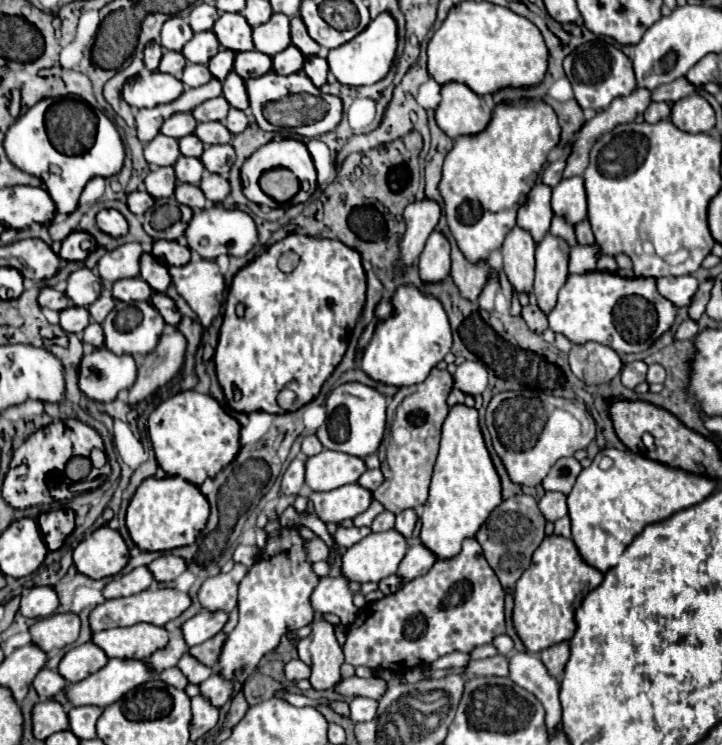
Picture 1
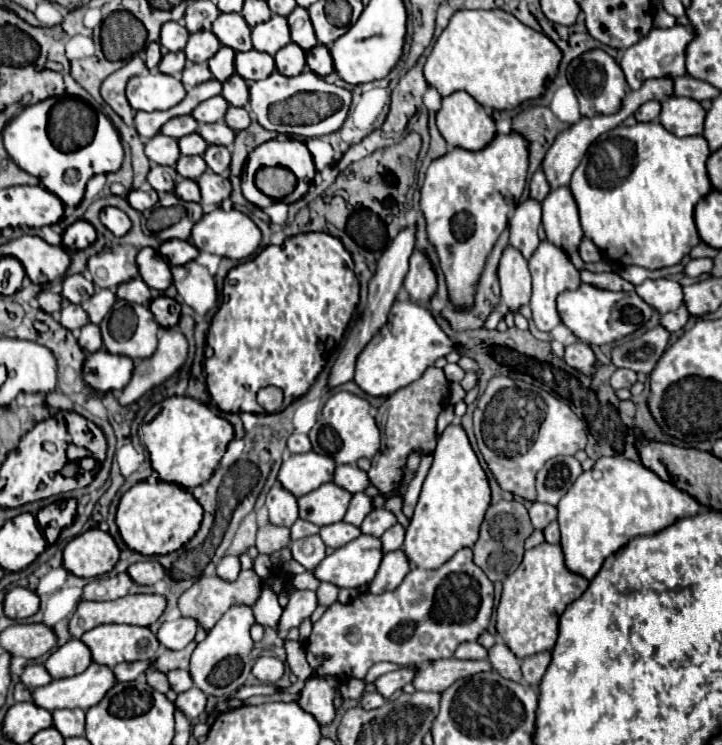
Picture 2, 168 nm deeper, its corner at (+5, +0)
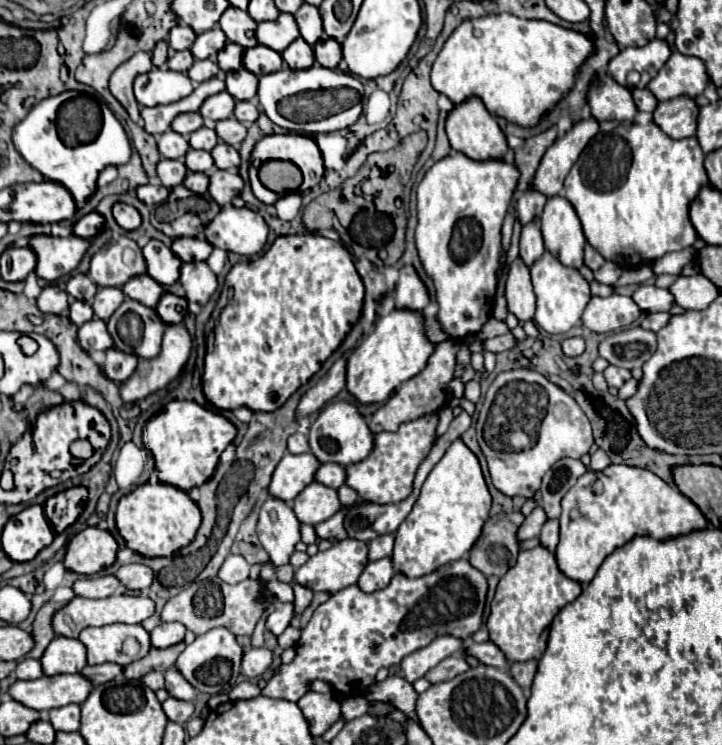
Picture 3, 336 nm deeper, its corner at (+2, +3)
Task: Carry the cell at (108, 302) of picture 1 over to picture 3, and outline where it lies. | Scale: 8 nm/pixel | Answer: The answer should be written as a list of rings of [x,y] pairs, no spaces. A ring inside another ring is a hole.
[[[100,287],[92,301],[94,315],[106,321],[122,305],[122,301],[124,301],[124,293],[120,287]]]

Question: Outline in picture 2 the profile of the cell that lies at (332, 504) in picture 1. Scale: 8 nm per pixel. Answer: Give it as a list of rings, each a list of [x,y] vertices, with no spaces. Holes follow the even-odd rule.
[[[327,482],[299,498],[299,518],[309,520],[319,528],[341,522],[351,496],[351,492],[343,492],[343,488],[339,488],[335,482]]]

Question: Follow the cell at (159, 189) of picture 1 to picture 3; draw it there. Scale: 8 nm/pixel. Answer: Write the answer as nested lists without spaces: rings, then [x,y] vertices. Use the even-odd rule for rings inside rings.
[[[160,159],[158,163],[158,177],[164,187],[172,189],[180,185],[186,177],[186,165],[182,159]]]

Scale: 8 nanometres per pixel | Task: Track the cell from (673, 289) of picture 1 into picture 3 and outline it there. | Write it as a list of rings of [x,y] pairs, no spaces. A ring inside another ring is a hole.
[[[644,283],[638,287],[638,291],[634,291],[632,295],[634,303],[646,311],[646,313],[654,313],[654,311],[668,311],[674,305],[674,297],[670,295],[668,289],[658,289],[652,283]]]

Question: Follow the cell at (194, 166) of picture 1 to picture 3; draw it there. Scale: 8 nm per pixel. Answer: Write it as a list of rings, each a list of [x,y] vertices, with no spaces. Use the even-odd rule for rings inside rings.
[[[190,149],[184,157],[184,163],[190,171],[208,171],[214,167],[214,159],[208,151],[196,151],[196,149]]]

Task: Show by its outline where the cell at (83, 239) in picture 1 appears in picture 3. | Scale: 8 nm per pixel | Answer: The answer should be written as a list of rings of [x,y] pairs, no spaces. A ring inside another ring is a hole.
[[[88,213],[88,215],[84,215],[80,221],[76,221],[76,225],[74,225],[74,233],[78,235],[78,237],[84,237],[84,239],[92,239],[92,237],[96,237],[98,233],[102,233],[102,229],[104,229],[104,217],[100,215],[100,213]]]

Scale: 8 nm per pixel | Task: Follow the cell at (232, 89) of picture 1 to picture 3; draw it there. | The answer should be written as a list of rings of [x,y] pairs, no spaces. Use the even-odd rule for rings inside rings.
[[[244,67],[234,73],[226,73],[226,91],[236,101],[252,99],[256,95],[256,85],[258,85],[258,77]]]

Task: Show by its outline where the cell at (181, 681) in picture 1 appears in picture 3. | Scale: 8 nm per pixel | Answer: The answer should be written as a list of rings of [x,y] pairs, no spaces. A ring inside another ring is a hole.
[[[150,671],[150,673],[146,673],[146,677],[142,677],[140,681],[142,681],[146,687],[150,687],[152,691],[158,691],[158,689],[164,687],[164,673],[162,673],[162,671]]]

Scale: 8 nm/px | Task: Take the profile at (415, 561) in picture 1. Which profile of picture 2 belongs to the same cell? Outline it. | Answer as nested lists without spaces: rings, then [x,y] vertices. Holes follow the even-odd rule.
[[[403,550],[387,552],[387,556],[383,556],[375,580],[371,582],[371,592],[379,594],[385,590],[395,590],[409,572],[411,572],[411,562],[407,560],[407,554]]]

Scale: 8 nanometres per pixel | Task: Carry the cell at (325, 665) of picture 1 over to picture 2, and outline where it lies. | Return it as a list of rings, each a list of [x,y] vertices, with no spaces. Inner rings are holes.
[[[313,672],[301,690],[299,706],[313,714],[319,724],[329,724],[335,718],[333,698],[337,694],[337,684],[335,676],[321,676]]]

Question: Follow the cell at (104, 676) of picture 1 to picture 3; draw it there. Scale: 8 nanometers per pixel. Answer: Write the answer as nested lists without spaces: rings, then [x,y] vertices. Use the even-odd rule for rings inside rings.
[[[80,673],[40,677],[32,681],[14,681],[8,689],[10,697],[30,709],[50,711],[68,703],[84,703],[92,685]]]

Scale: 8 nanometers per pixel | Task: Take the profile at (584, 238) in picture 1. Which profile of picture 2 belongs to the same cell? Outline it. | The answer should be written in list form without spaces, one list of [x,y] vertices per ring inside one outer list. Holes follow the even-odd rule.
[[[583,238],[579,244],[579,254],[583,258],[583,262],[599,262],[601,260],[601,252],[599,248],[595,248],[595,244],[591,244],[591,240]]]

